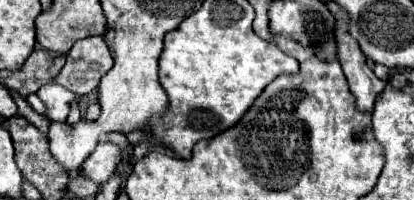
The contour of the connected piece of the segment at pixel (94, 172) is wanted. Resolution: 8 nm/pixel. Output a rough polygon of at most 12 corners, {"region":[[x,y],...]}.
{"region":[[102,142],[82,164],[82,176],[102,184],[122,160],[122,150]]}

